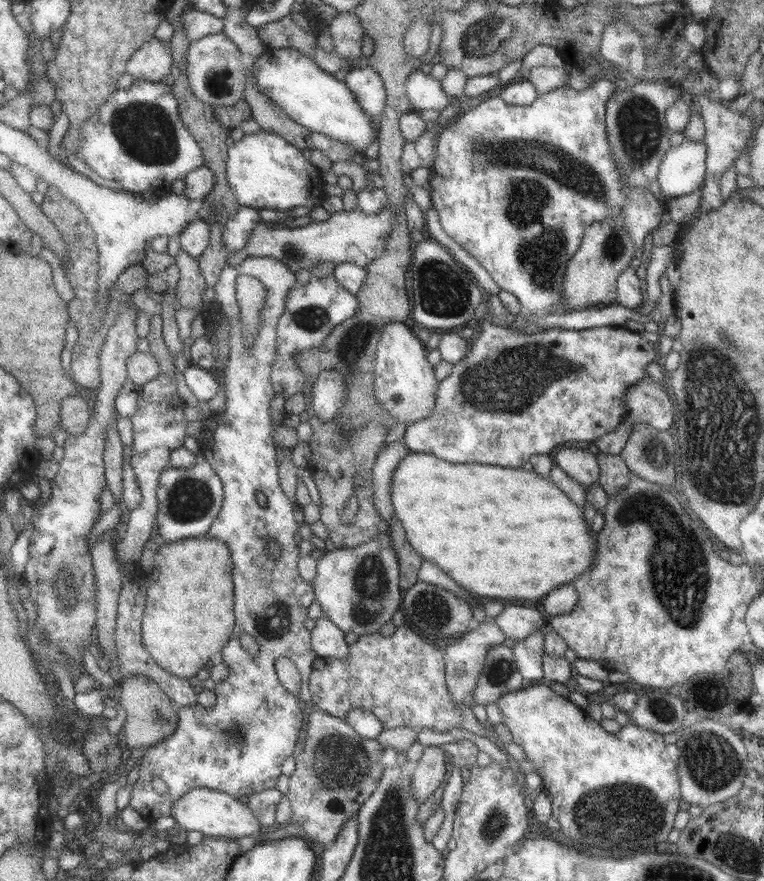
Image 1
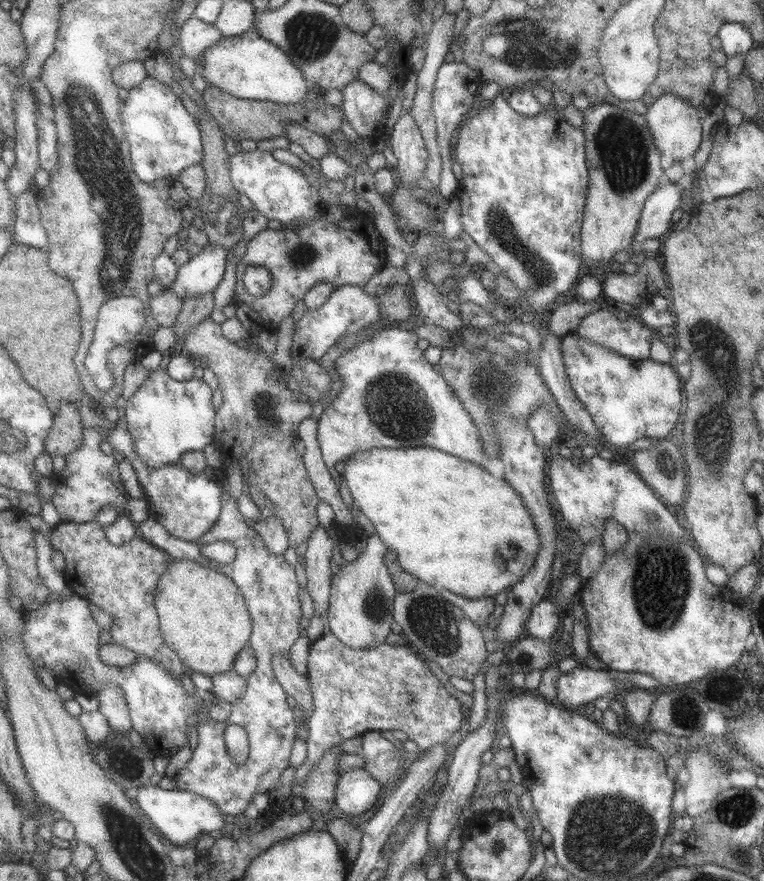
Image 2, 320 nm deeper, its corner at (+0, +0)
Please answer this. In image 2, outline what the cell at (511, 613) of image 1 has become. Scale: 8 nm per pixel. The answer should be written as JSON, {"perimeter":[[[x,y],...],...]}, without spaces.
{"perimeter":[[[541,599],[531,611],[527,619],[527,636],[540,638],[541,640],[551,639],[559,626],[559,610],[550,601]]]}

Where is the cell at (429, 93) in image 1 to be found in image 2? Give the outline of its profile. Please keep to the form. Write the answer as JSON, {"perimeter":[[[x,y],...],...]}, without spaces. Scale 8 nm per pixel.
{"perimeter":[[[463,61],[443,63],[437,71],[434,87],[431,92],[432,112],[436,126],[436,139],[442,158],[442,171],[440,179],[435,188],[439,197],[449,199],[454,196],[456,188],[459,186],[458,180],[451,173],[451,134],[455,128],[460,126],[461,118],[471,107],[473,98],[477,93],[478,84],[483,78],[479,76],[475,69],[469,68]]]}

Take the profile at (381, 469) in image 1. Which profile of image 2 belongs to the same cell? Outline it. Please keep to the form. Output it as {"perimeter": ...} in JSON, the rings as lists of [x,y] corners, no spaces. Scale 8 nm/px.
{"perimeter":[[[375,533],[370,537],[365,536],[358,544],[357,559],[351,563],[342,561],[337,575],[331,577],[326,623],[329,632],[349,648],[361,650],[383,644],[390,625],[394,622],[392,606],[396,593],[387,566],[383,564],[382,558],[386,550]]]}

